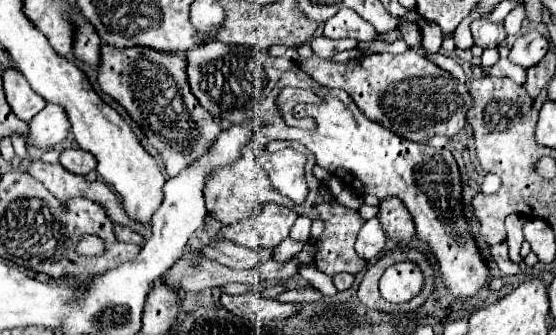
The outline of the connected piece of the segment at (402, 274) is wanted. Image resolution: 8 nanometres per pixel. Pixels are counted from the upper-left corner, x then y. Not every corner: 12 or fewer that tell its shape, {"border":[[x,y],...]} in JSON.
{"border":[[411,262],[383,272],[381,296],[387,302],[411,300],[423,284]]}

